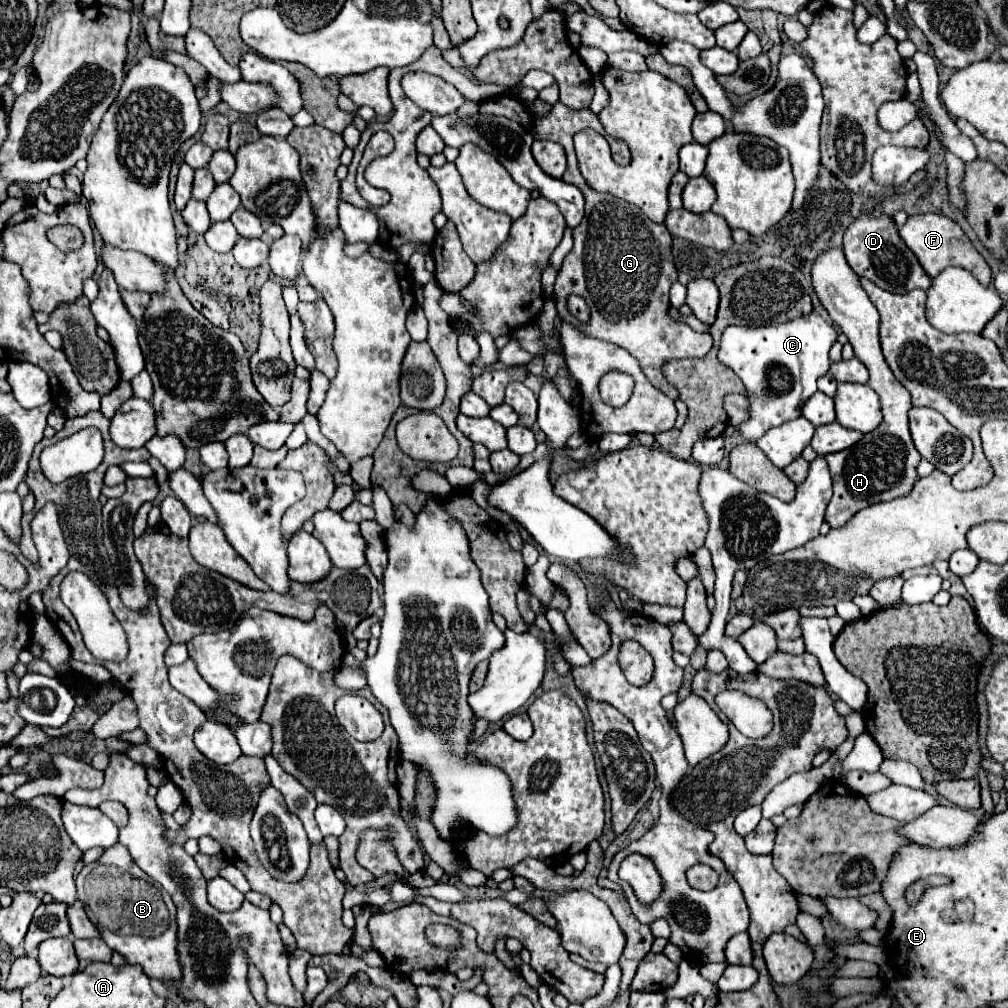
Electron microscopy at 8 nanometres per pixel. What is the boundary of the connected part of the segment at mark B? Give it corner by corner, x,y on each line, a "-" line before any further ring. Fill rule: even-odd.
121,843
105,851
95,863
83,867
75,881
77,899
83,899
89,919
113,951
119,951
127,963
141,965
151,979
167,983
181,981
183,965
177,953
175,907
173,903
169,907
169,895
165,899
163,887
133,863
129,851
-
99,865
111,865
117,869
99,869

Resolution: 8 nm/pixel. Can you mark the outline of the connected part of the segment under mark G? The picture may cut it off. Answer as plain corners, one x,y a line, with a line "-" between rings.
555,103
551,115
545,119
535,119
531,127
531,135
535,139
549,139
565,147
569,167
563,175
563,181
577,185
585,197
585,217
581,225
573,229
573,249
563,259
563,267
555,281
557,315
563,323
571,323
573,319
565,305
567,295
583,295
591,309
591,321
589,325
579,323
579,331
589,337
603,339
627,349
639,361
639,367
651,381
651,385
673,397
673,387
665,383
665,377
661,375
661,365
669,359
703,357
709,353
713,339
711,333
693,331
689,325
675,323
667,315
667,309
671,305
669,287
673,281
677,281
677,269
671,257
671,235
667,227
647,219
639,207
591,191
585,179
581,177
571,133
577,133
587,127
605,137
605,129
601,127
595,113
591,113
589,109
569,111
561,103

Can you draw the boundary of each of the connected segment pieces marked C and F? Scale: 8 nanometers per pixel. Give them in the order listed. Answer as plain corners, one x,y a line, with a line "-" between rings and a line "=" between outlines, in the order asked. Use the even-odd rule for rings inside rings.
817,313
776,325
729,325
723,331
717,357
735,371
751,395
751,417
739,425
747,441
757,441
767,429
801,415
801,407
817,391
817,379
831,367
829,349
835,341
837,331
-
781,367
787,371
781,371
=
931,213
913,215
899,229
899,237
915,253
917,261
921,263
921,267
925,269
925,273
929,277
937,277
945,267
955,265
955,267
961,267
961,269
971,271
981,285
989,285
991,283
991,269
989,269
989,265
977,253
977,249
967,239
967,235
963,233
963,229
955,221
951,221
949,217
945,217
945,215
931,215

